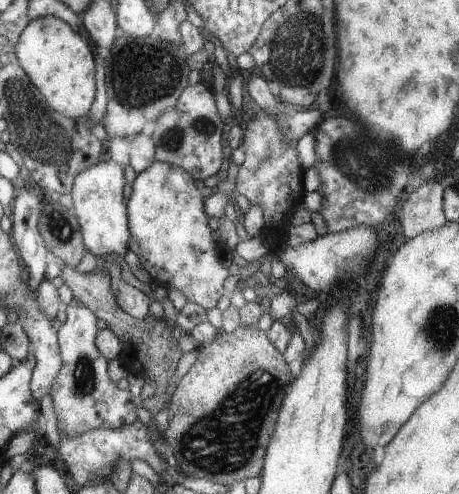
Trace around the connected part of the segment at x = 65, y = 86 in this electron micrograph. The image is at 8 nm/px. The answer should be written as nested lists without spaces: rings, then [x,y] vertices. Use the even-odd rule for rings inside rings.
[[[33,19],[19,35],[16,59],[28,81],[39,89],[47,104],[67,118],[83,118],[95,101],[95,59],[79,31],[61,19]]]

